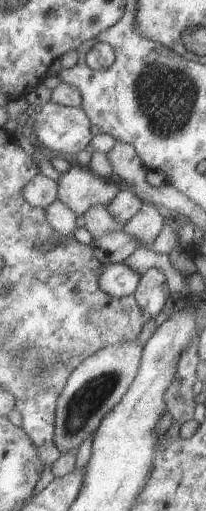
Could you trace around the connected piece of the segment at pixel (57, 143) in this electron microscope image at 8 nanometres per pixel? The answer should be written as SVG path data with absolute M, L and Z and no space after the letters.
M49 100L34 114L32 128L39 143L71 159L91 140L91 119L83 107L69 107Z

